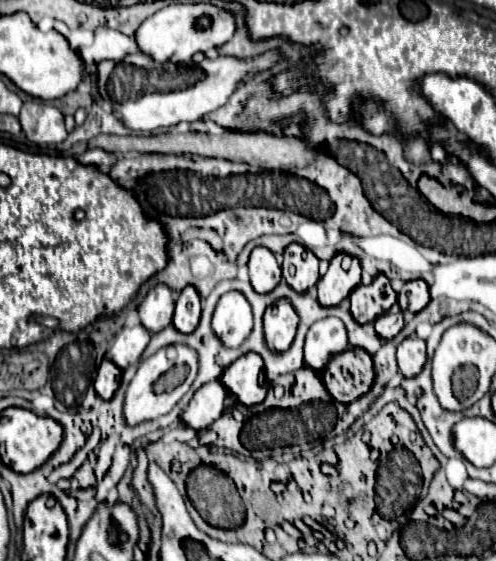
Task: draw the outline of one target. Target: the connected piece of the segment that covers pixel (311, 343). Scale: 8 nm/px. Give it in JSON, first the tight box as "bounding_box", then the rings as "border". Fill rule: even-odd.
{"bounding_box":[305,318,347,372],"border":[[[323,318],[315,322],[305,338],[305,362],[315,372],[323,372],[329,360],[347,350],[347,332],[339,318]]]}

